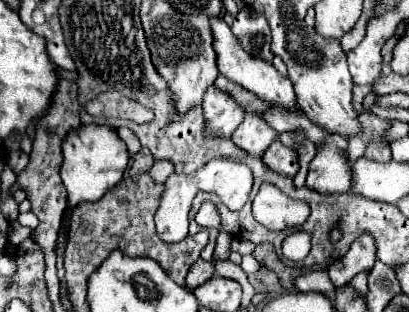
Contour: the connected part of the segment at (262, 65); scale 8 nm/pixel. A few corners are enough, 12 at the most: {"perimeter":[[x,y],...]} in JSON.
{"perimeter":[[220,16],[210,18],[220,74],[256,96],[296,108],[292,82],[248,54]]}

